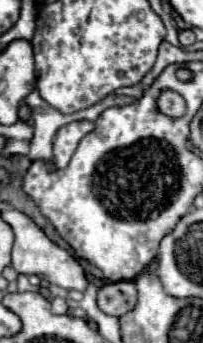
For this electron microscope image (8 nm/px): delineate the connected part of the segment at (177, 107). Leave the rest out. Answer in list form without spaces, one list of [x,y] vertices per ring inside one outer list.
[[[164,91],[158,99],[158,109],[168,117],[182,117],[186,113],[186,103],[178,93]]]

